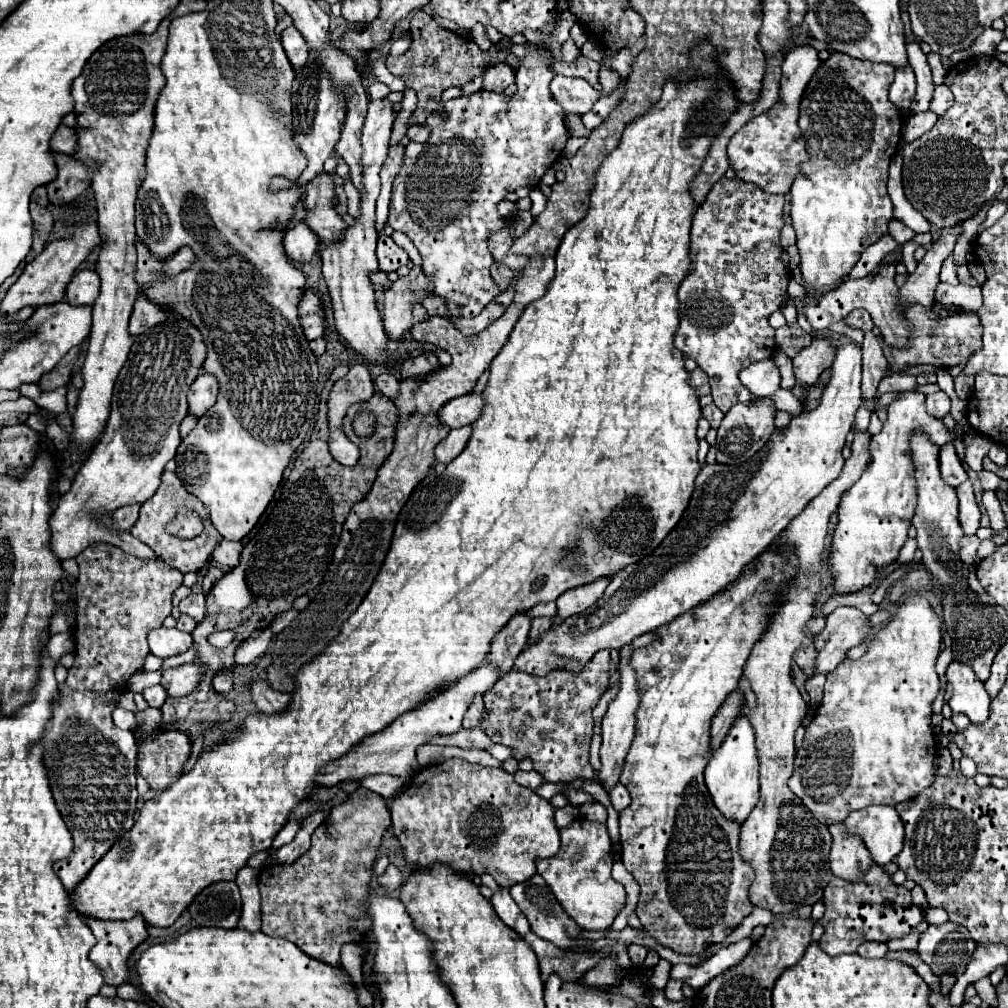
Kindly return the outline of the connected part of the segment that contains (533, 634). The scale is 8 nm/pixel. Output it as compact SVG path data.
M536 617L532 621L532 629L530 629L530 637L528 637L528 645L532 645L544 631L548 631L552 627L552 621L548 617Z

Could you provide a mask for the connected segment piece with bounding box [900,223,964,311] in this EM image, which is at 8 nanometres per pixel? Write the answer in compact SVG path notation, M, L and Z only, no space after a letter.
M954 225L954 227L944 227L940 229L940 237L938 241L932 243L932 247L926 251L924 259L918 263L916 271L912 275L908 275L908 281L904 283L904 287L900 289L900 299L904 299L906 303L920 303L924 309L932 311L934 307L934 291L938 281L938 273L942 263L946 261L946 257L954 251L954 245L958 241L958 237L962 235L962 225Z

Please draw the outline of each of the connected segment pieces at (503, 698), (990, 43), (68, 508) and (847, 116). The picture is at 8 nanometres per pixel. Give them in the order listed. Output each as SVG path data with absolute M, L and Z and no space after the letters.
M598 651L590 663L580 673L570 671L552 671L546 677L524 675L520 671L510 671L510 675L502 677L486 695L484 695L484 713L480 721L480 729L490 735L492 743L500 743L512 749L512 757L516 761L532 759L534 771L538 771L550 783L570 783L574 779L594 779L596 773L588 763L590 739L592 739L592 709L598 705L600 697L606 693L610 685L610 651Z
M986 29L986 31L978 37L978 41L974 43L974 47L970 47L970 51L966 51L966 53L962 53L962 55L950 55L950 59L952 59L952 63L958 63L958 61L962 61L964 57L972 57L972 55L994 55L996 45L998 45L1004 37L1006 37L1004 31Z
M182 319L172 325L156 325L136 337L128 361L114 385L112 409L104 437L86 457L70 491L58 499L50 517L50 547L58 561L74 559L78 551L84 551L96 541L116 545L142 559L156 557L148 545L130 533L104 527L96 515L106 511L112 513L126 505L142 505L156 493L164 465L176 455L180 445L178 427L188 411L186 391L200 375L204 357L206 347L200 331Z
M832 53L830 59L818 67L804 91L798 125L804 133L810 159L802 163L800 173L792 183L790 215L798 235L796 247L800 253L800 271L808 299L816 299L838 289L838 285L860 259L862 251L888 233L892 203L886 193L886 179L890 159L894 157L902 135L900 111L888 99L892 81L894 69L886 63L858 61L842 53Z

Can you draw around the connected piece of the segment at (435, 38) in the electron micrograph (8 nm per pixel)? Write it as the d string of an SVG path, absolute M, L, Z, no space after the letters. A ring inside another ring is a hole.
M424 11L414 13L414 17L410 21L410 31L414 35L414 41L412 41L410 49L404 55L398 55L398 57L388 55L386 67L392 75L400 77L406 83L406 87L414 89L416 95L418 95L418 109L410 117L412 125L424 125L430 113L442 111L440 95L442 95L444 89L466 85L468 81L478 77L486 65L496 65L500 61L510 61L514 67L518 67L518 63L520 63L518 57L506 55L502 51L502 47L510 47L508 39L492 45L490 51L484 53L484 51L480 51L480 47L470 37L462 37L462 35L456 35L452 31L446 31L444 27L440 27L434 21L434 17L430 17Z

